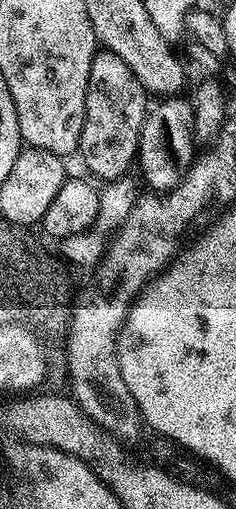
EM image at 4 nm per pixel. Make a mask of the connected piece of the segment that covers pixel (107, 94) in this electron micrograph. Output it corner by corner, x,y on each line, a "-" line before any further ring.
100,50
93,57
93,65
89,69
89,85
85,93
85,121
81,129
79,138
78,158
83,158
83,163
87,166
86,174
94,177
96,180
105,179
104,181
122,180
123,174
127,170
132,170
139,154
139,134
143,119
147,116
149,110
149,94
142,87
141,82
125,62
120,57
115,56
111,51

